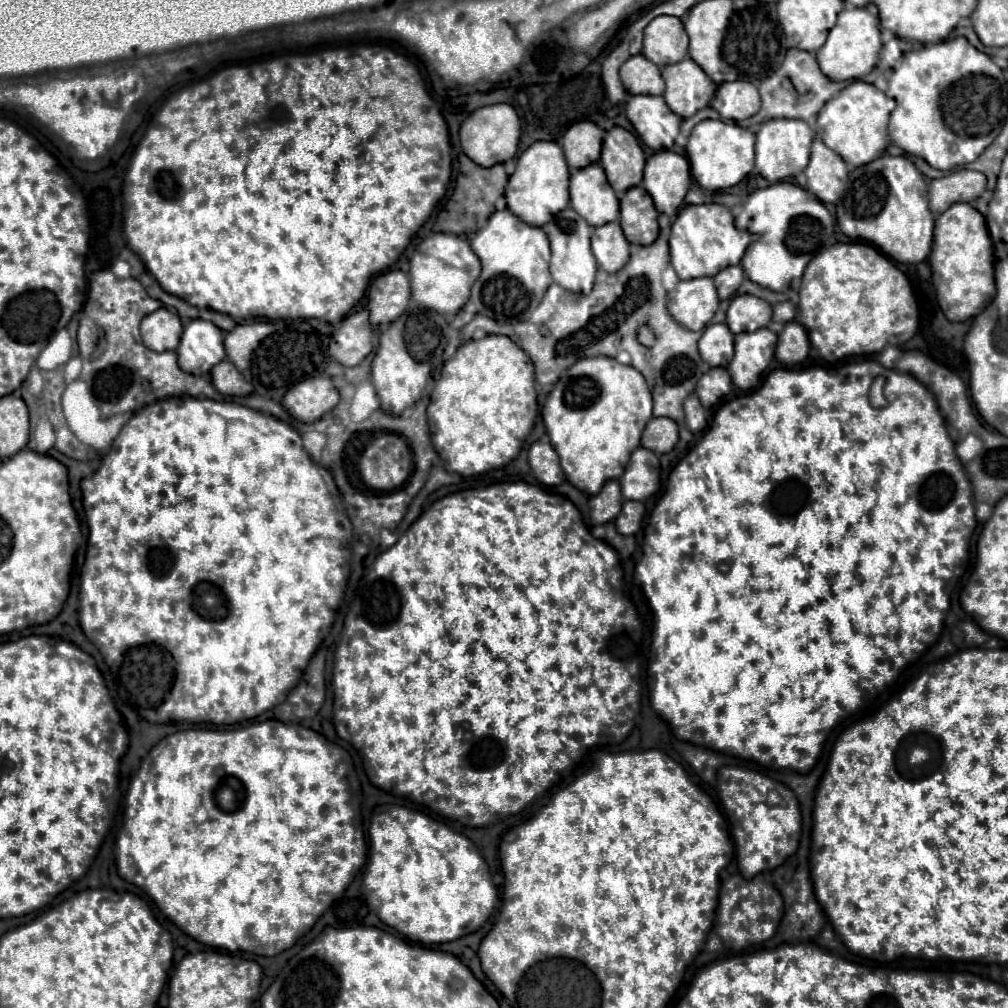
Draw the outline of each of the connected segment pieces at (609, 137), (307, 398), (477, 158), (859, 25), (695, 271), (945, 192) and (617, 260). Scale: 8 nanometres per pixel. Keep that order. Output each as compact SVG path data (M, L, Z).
M621 126L611 128L603 140L601 166L615 192L625 192L641 184L645 154L637 138Z
M313 376L293 386L283 396L283 408L305 424L319 420L325 412L333 410L339 402L339 392L327 376Z
M491 104L475 110L459 130L459 140L463 152L479 166L491 168L495 164L503 164L517 154L521 136L521 124L515 108L511 104Z
M849 8L837 16L837 24L829 32L825 46L817 50L817 62L823 74L829 76L831 80L837 80L837 82L859 80L875 68L881 46L883 44L881 44L879 18L869 14L865 8Z
M721 204L685 206L671 226L671 266L675 268L679 280L715 276L725 266L737 266L751 242L753 236L749 232L735 228L729 208Z
M957 170L949 176L935 178L929 184L929 208L941 214L955 202L973 202L983 194L985 184L987 178L975 170Z
M609 222L593 230L591 250L599 264L609 274L619 272L629 260L629 242L623 236L619 222Z

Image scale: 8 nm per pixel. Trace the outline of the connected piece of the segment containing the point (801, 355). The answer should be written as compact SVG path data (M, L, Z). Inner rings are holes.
M799 322L785 324L783 332L779 334L775 358L781 364L793 366L793 364L803 362L807 358L807 354L809 354L809 336L807 336L807 330Z

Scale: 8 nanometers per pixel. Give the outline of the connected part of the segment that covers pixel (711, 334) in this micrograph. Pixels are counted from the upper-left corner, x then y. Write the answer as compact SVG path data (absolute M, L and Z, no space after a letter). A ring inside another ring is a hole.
M709 324L699 340L701 358L709 366L727 366L733 358L733 334L725 324Z

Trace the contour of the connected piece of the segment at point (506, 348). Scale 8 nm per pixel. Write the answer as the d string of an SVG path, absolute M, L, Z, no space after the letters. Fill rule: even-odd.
M485 336L463 344L453 358L443 364L441 378L437 380L431 402L427 406L429 430L445 468L461 476L485 474L489 470L509 464L521 450L527 434L537 418L537 392L535 392L535 368L529 356L507 336Z

